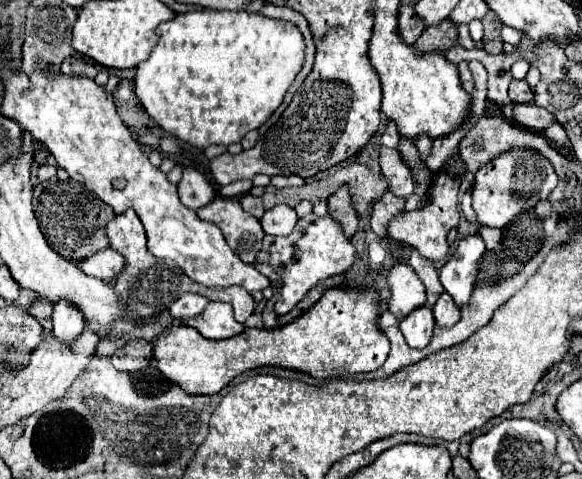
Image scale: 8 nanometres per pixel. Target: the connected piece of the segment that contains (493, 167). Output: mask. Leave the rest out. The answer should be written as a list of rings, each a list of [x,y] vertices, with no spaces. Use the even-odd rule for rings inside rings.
[[[520,147],[500,153],[478,169],[474,179],[474,193],[472,193],[472,207],[476,211],[478,223],[486,227],[504,227],[514,215],[524,209],[534,207],[540,199],[546,199],[558,183],[558,175],[552,163],[534,149]]]

